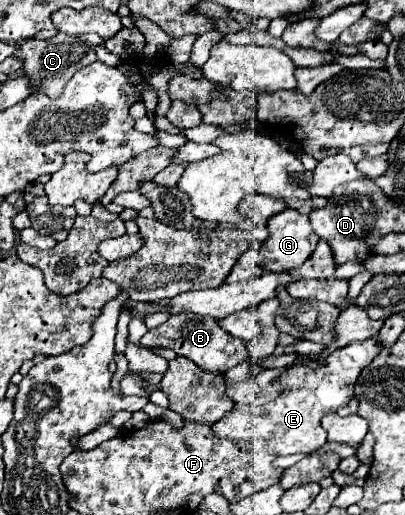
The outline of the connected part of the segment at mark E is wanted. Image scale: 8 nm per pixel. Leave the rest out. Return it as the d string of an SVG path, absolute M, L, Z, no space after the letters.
M368 338L364 342L352 342L340 350L334 350L328 354L328 358L318 358L318 368L308 368L302 362L292 364L276 378L282 386L282 392L276 400L264 406L234 408L220 418L212 430L218 438L228 438L234 442L252 442L262 438L266 440L266 450L276 456L310 454L326 444L326 432L322 426L318 426L322 416L344 408L352 400L354 384L360 372L376 358L380 350L382 348L378 346L376 338Z

